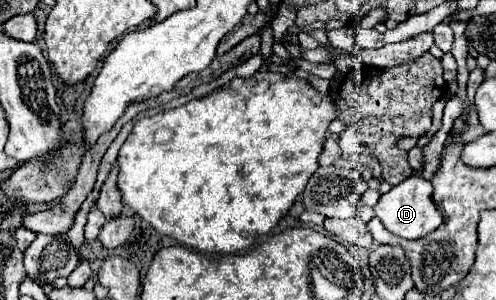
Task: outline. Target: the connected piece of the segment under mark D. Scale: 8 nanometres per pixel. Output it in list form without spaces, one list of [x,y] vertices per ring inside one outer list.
[[[412,174],[410,178],[392,186],[390,192],[382,194],[378,204],[374,206],[374,212],[382,220],[386,230],[390,230],[392,234],[396,234],[400,238],[410,238],[410,240],[422,238],[442,224],[442,214],[436,210],[434,202],[432,202],[432,184],[424,178],[420,178],[418,174]]]

